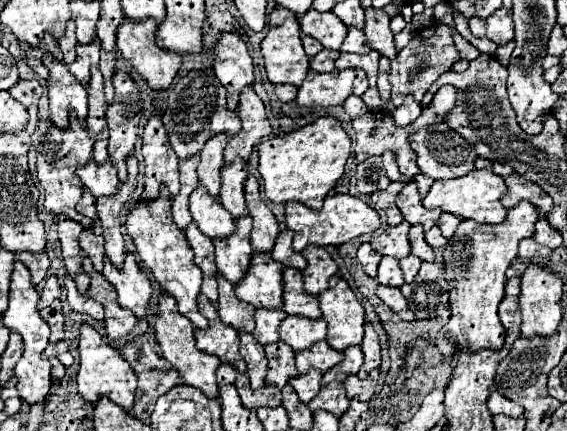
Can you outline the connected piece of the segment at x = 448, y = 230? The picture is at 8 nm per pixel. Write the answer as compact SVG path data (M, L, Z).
M442 213L440 215L440 219L436 221L436 225L440 227L440 231L442 231L442 235L446 237L446 239L450 239L452 235L454 235L454 231L456 231L456 227L460 225L460 217L456 217L456 215L452 215L452 213Z

